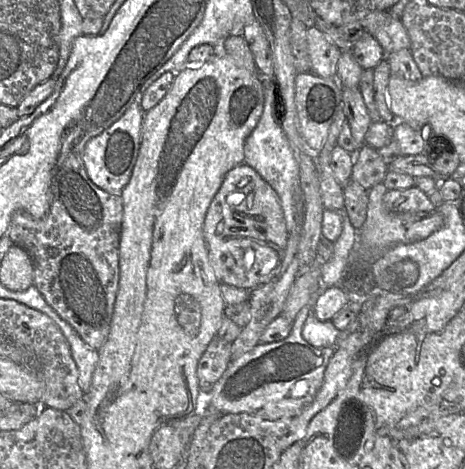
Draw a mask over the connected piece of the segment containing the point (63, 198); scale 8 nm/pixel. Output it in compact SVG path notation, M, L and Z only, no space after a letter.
M71 153L53 170L50 181L50 209L43 218L35 218L23 209L15 210L6 235L23 248L33 265L33 284L47 304L95 350L106 342L112 321L119 282L119 243L123 218L121 194L97 187L88 177L82 154Z

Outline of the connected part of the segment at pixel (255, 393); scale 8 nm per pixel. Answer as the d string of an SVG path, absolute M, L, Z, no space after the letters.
M314 300L299 311L285 339L259 343L249 352L231 360L205 402L222 415L246 413L273 421L298 415L319 391L325 369L336 350L335 346L317 348L304 339L302 330L313 306Z

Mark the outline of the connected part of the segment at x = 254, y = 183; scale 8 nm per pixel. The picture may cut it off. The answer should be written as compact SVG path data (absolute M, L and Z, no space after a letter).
M246 163L226 173L207 210L203 234L219 282L248 291L268 283L278 273L289 237L278 195Z

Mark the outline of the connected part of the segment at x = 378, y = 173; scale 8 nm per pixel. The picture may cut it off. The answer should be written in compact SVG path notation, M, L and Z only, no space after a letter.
M364 143L355 155L351 180L368 191L383 182L387 171L388 165L377 150Z

